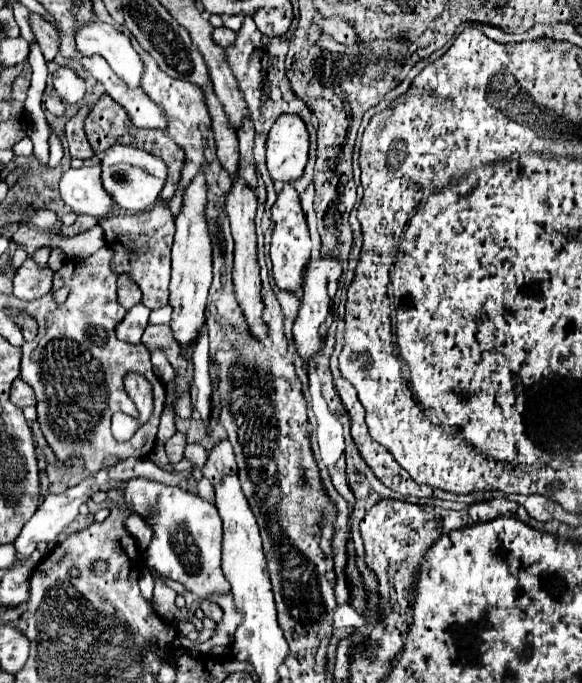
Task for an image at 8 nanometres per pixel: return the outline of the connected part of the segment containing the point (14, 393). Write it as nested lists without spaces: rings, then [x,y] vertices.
[[[16,378],[14,384],[12,384],[12,390],[10,390],[10,398],[16,406],[30,406],[30,404],[36,404],[36,398],[34,398],[34,392],[32,388],[22,380],[22,378]]]

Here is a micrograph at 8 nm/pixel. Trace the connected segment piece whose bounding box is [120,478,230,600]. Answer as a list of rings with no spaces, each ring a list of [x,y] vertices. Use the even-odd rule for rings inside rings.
[[[132,478],[120,484],[126,492],[126,502],[132,510],[136,510],[136,514],[140,516],[150,516],[150,526],[154,532],[154,538],[144,554],[144,560],[150,568],[156,568],[160,574],[184,584],[192,594],[200,596],[200,598],[210,598],[214,594],[228,594],[230,586],[228,580],[222,574],[222,566],[220,566],[220,558],[222,558],[222,522],[220,522],[220,514],[216,514],[216,506],[202,500],[196,494],[190,494],[182,488],[174,488],[174,486],[166,486],[160,484],[156,480],[148,480],[148,478]]]

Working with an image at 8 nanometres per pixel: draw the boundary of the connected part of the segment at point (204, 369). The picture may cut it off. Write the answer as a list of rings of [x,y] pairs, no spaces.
[[[206,322],[196,338],[196,346],[194,346],[194,392],[196,392],[196,400],[194,406],[198,410],[198,414],[202,414],[202,420],[206,424],[206,420],[210,418],[210,394],[212,394],[212,386],[210,386],[210,352],[208,352],[208,332],[206,332]]]

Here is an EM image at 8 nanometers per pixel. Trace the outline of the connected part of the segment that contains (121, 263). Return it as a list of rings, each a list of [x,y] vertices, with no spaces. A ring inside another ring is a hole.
[[[156,206],[140,214],[118,214],[100,222],[104,228],[106,244],[116,252],[112,266],[116,274],[132,274],[142,290],[142,302],[150,308],[168,304],[168,278],[170,278],[170,248],[174,240],[174,216],[168,208]],[[126,246],[130,252],[122,252]]]

